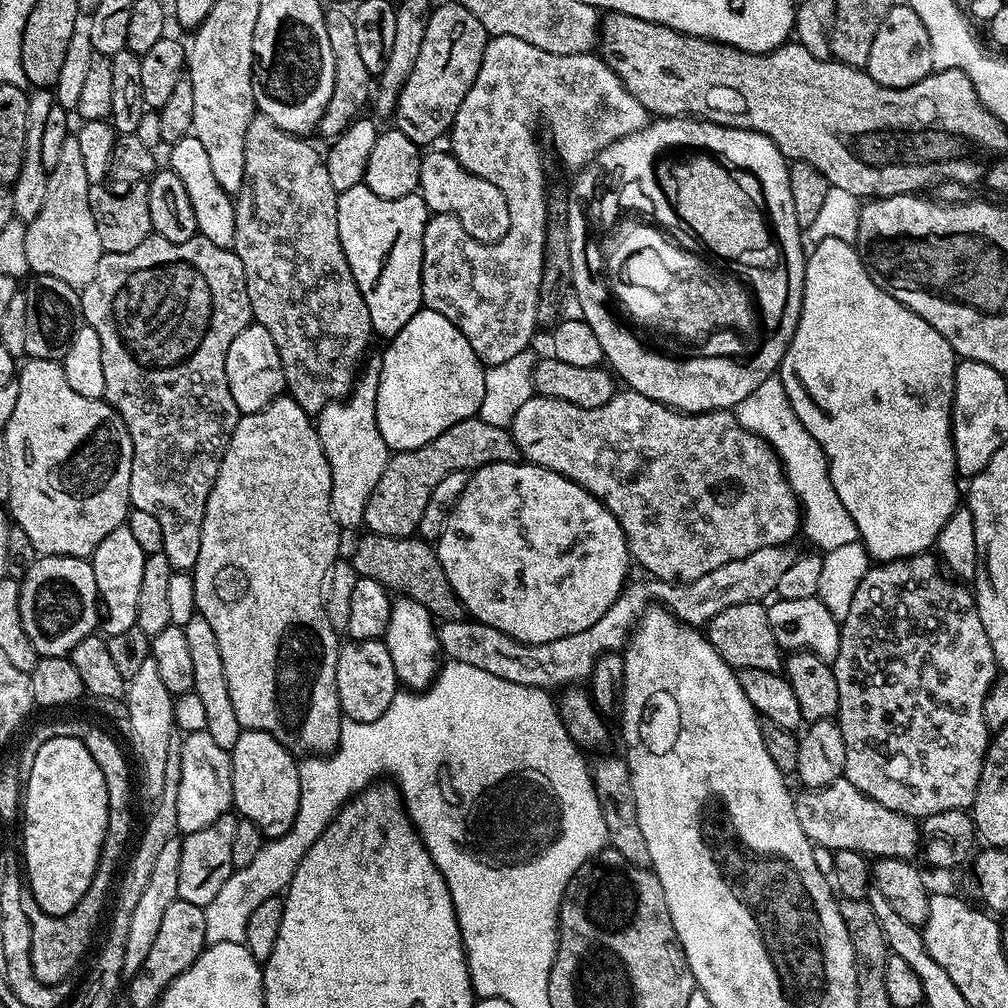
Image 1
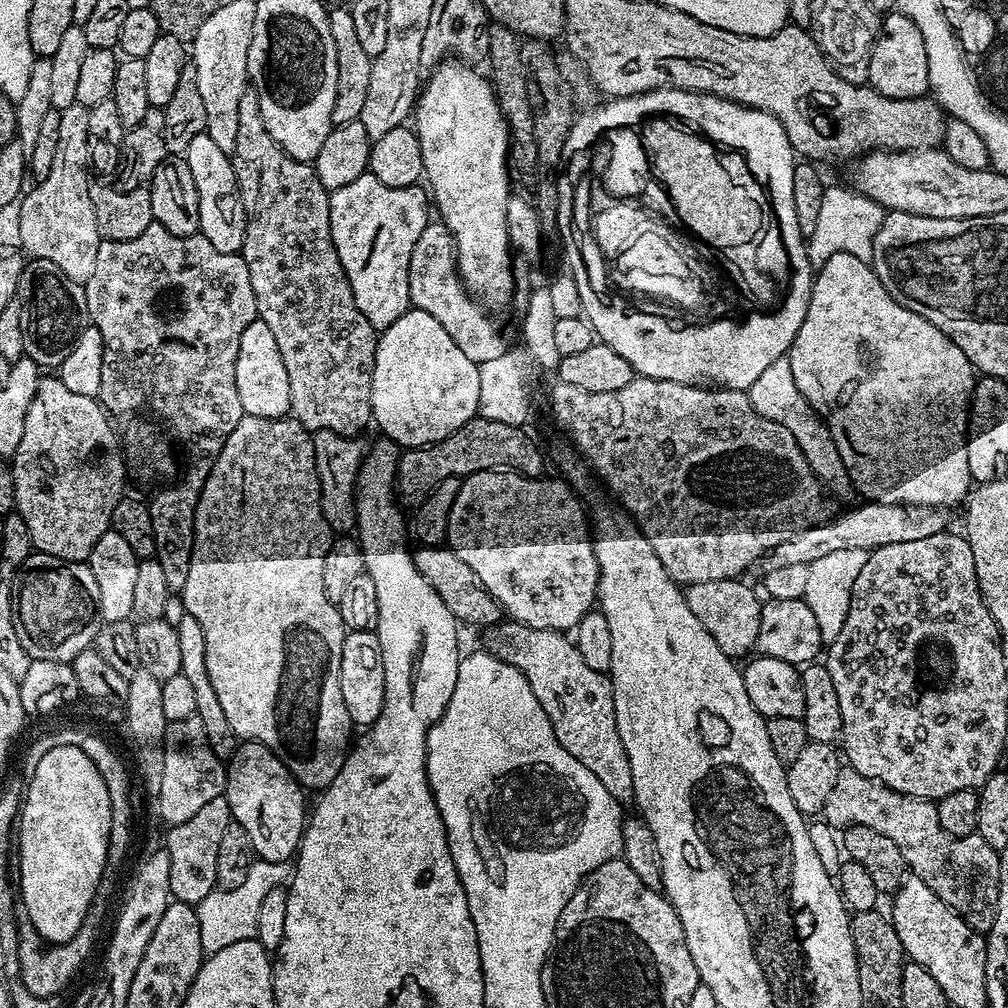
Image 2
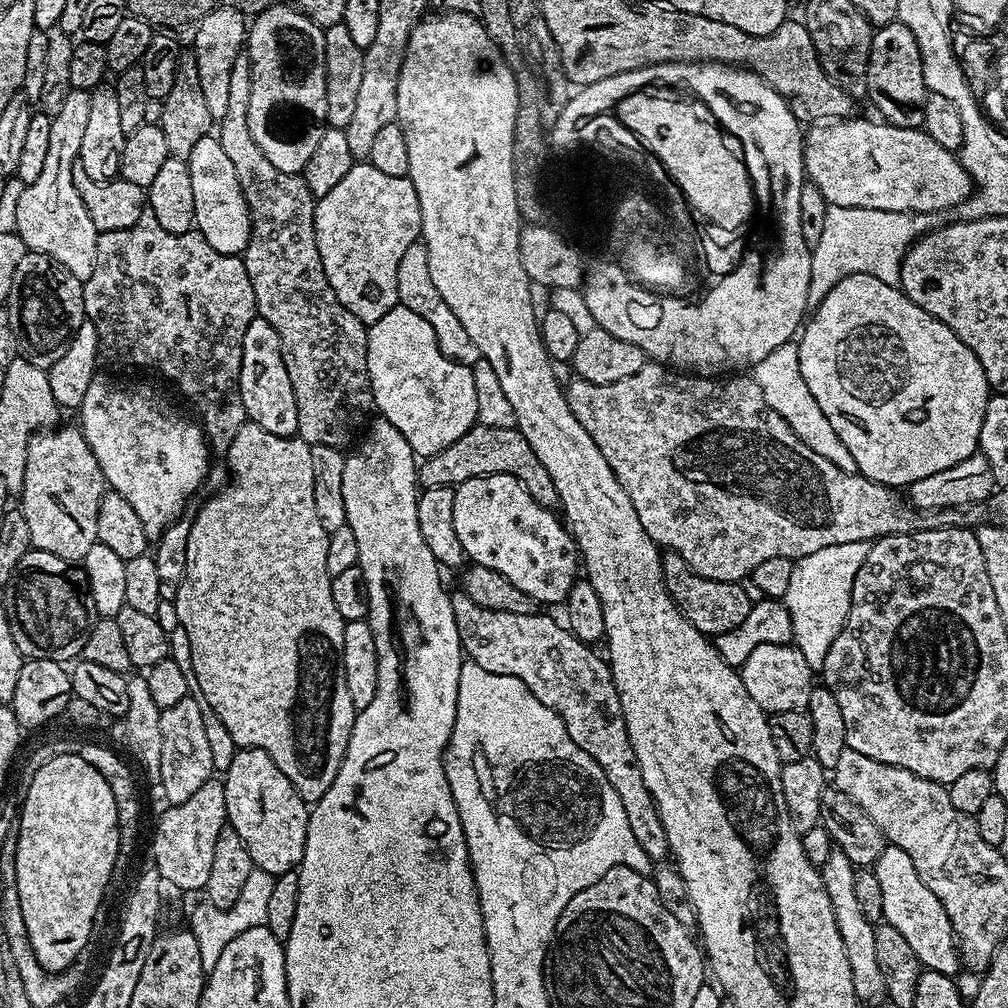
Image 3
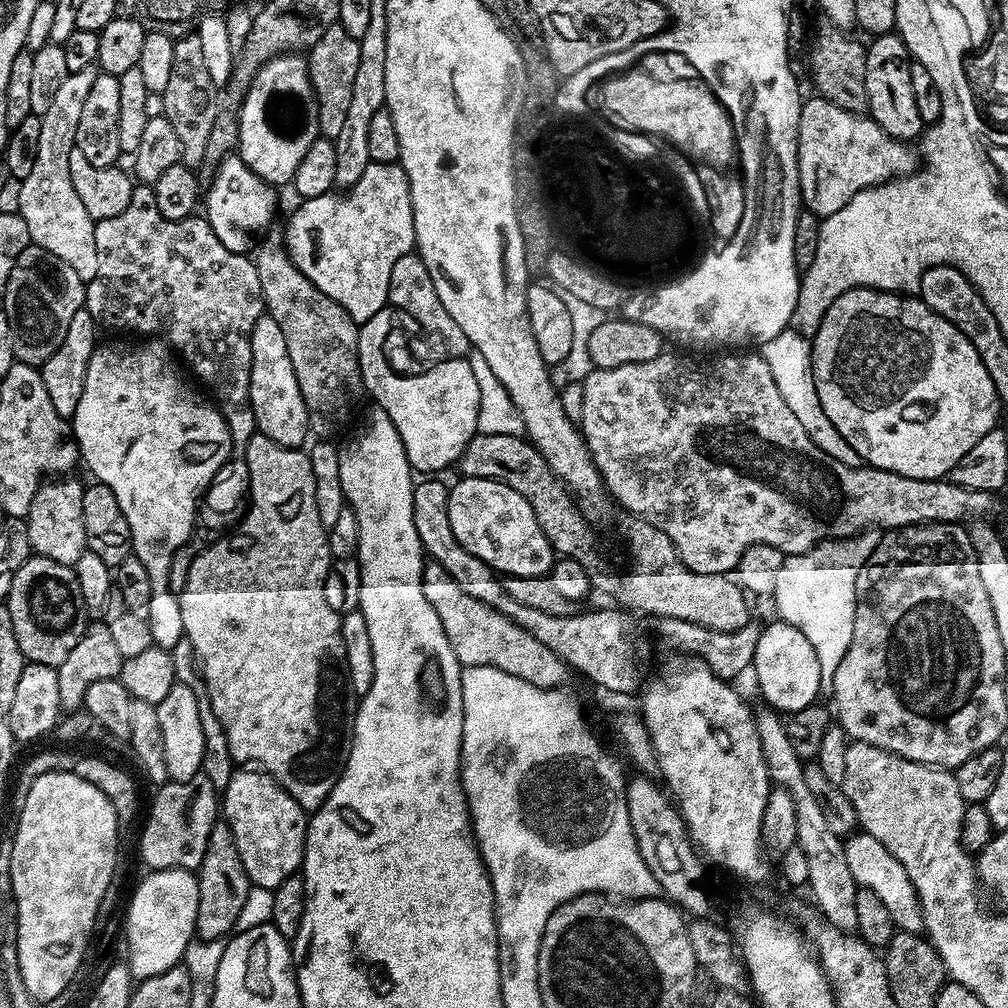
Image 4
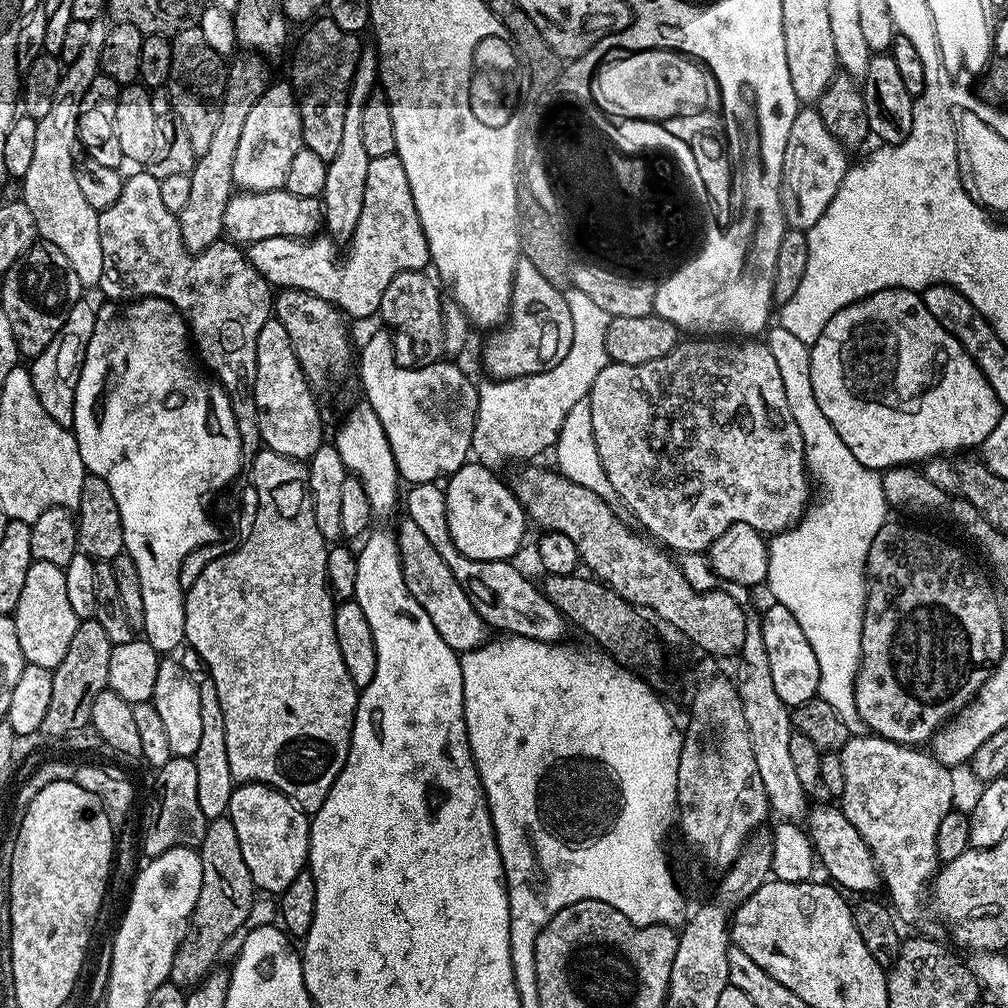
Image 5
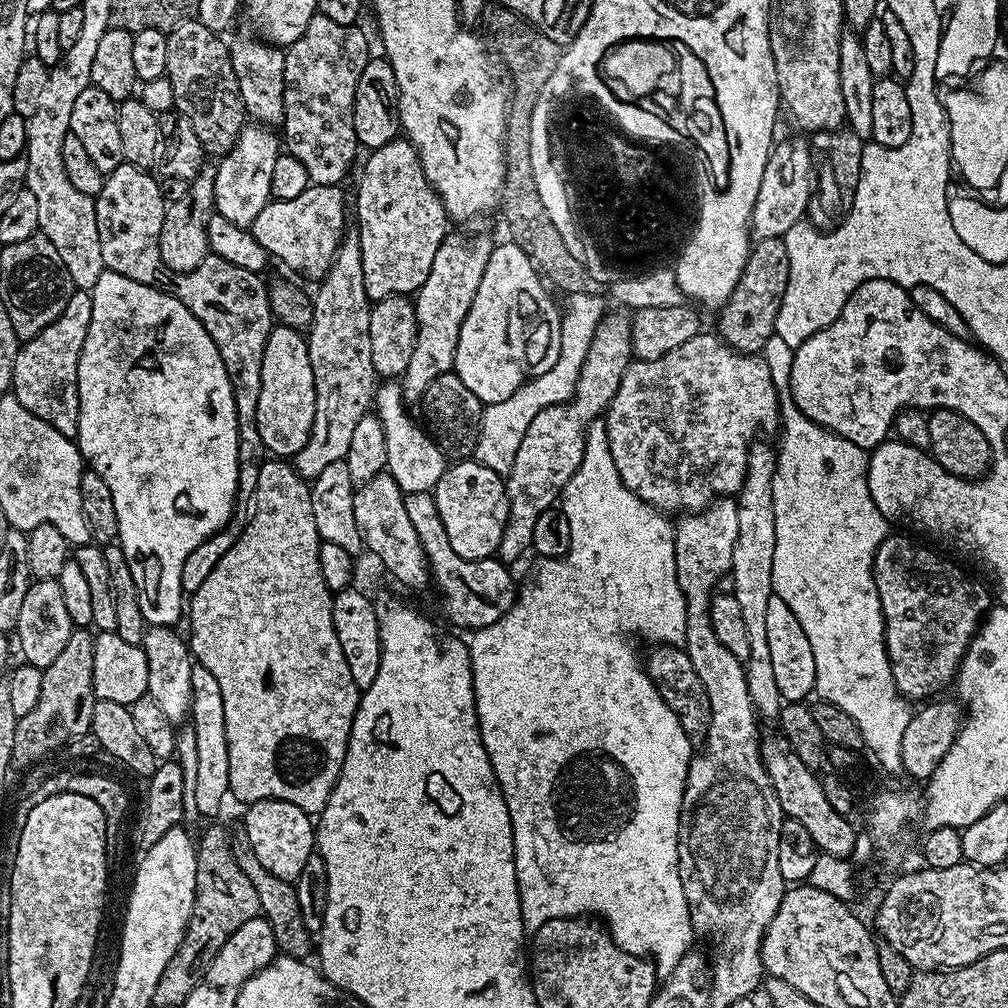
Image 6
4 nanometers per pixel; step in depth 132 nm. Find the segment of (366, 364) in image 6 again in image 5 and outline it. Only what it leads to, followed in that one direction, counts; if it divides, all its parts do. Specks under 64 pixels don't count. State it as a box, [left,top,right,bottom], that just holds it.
[322,47,380,238]

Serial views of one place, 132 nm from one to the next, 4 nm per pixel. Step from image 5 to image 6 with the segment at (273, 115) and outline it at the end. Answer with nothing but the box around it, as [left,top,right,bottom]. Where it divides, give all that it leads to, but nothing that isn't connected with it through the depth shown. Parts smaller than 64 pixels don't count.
[214,122,282,226]

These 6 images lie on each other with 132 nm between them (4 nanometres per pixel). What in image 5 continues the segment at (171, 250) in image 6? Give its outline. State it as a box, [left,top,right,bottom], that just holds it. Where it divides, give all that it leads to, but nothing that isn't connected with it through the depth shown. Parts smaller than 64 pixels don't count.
[178,55,270,254]

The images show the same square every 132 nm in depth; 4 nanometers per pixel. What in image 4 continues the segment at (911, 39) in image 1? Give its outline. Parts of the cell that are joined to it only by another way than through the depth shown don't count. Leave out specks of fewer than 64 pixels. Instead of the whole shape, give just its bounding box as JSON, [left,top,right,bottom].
[864,34,926,141]

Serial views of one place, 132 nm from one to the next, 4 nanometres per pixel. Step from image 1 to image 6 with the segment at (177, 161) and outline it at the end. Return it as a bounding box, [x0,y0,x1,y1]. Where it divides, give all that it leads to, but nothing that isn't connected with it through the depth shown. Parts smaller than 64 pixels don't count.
[250,184,346,282]

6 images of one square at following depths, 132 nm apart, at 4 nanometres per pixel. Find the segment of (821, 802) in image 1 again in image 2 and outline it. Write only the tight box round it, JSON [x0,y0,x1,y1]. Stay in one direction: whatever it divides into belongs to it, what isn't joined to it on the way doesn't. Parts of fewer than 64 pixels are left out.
[822,766,1000,934]

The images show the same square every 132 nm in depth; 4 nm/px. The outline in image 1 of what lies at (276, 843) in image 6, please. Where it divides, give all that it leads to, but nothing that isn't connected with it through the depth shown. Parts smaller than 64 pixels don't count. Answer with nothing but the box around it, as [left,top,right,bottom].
[231,730,300,840]

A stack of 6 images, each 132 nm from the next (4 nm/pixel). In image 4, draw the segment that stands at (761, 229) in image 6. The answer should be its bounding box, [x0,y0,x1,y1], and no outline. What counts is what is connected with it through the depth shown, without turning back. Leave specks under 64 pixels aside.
[796,94,918,218]

